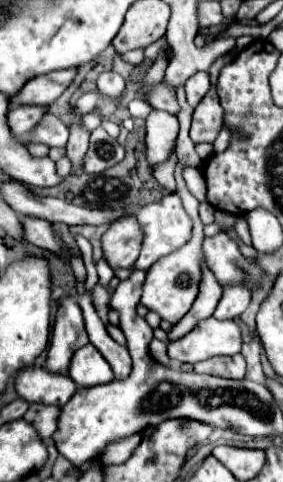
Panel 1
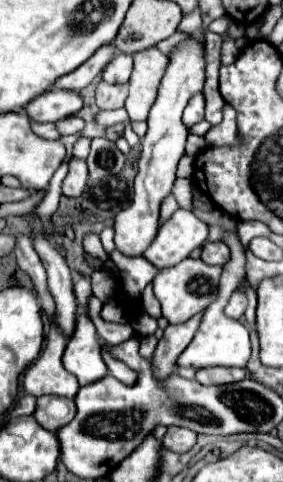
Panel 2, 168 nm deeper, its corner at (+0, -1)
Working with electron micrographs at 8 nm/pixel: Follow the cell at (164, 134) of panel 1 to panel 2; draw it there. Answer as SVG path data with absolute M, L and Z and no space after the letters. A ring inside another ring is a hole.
M190 38L186 44L180 44L178 50L170 56L170 64L162 78L158 98L148 116L148 132L142 138L138 174L134 180L136 190L134 202L126 210L118 212L114 220L116 250L120 250L124 256L142 256L156 236L160 204L172 190L172 184L176 180L176 166L184 156L184 146L188 138L188 128L182 122L182 110L188 98L200 92L202 86L204 86L204 48L202 44L198 44L198 40Z

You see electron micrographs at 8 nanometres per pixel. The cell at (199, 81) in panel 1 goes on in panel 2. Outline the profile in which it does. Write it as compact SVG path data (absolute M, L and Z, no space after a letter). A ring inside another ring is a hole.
M198 92L188 100L188 106L184 108L184 116L182 116L186 128L190 128L192 124L204 120L204 94Z

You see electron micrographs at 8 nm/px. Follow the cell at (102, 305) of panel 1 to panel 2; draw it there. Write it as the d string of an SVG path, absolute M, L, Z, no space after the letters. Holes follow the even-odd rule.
M88 234L86 238L84 238L84 250L90 254L90 258L94 258L94 260L108 260L108 254L104 252L104 248L102 248L102 244L100 244L100 238L98 238L98 234Z

